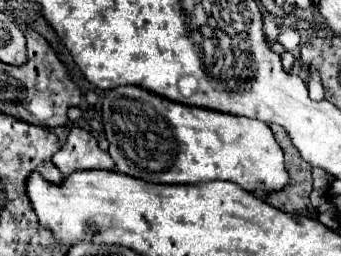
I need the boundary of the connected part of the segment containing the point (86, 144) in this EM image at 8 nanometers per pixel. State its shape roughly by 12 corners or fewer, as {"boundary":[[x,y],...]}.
{"boundary":[[72,129],[52,161],[64,177],[86,169],[114,171],[108,151]]}

